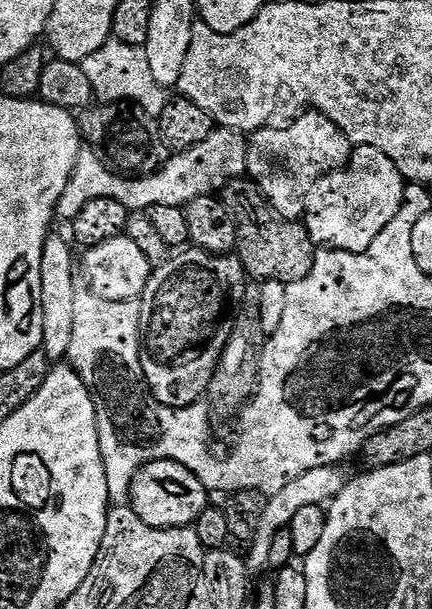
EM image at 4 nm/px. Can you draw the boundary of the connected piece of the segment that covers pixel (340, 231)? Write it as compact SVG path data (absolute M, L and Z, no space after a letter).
M356 147L346 167L322 176L314 185L304 210L304 228L317 248L362 253L394 221L394 213L404 204L405 186L406 181L383 153L373 147Z

